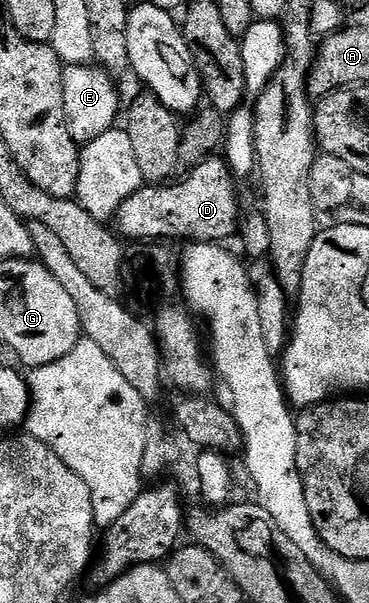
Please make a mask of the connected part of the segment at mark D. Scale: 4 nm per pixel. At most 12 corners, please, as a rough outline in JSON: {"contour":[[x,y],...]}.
{"contour":[[213,155],[181,185],[148,183],[114,218],[119,236],[224,243],[237,182]]}

